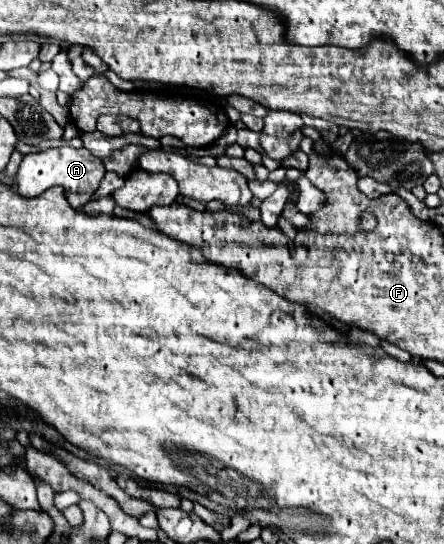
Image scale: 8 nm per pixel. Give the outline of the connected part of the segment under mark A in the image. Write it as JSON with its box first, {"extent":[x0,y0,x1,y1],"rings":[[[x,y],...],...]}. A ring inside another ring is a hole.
{"extent":[16,146,106,210],"rings":[[[70,146],[50,148],[44,152],[24,156],[24,160],[20,162],[18,174],[16,174],[16,190],[22,196],[32,198],[32,196],[38,196],[52,186],[62,186],[70,206],[74,210],[80,210],[86,202],[92,200],[92,194],[96,192],[104,172],[106,170],[104,170],[102,160],[96,158],[94,154],[90,154],[86,148],[70,148]]]}

